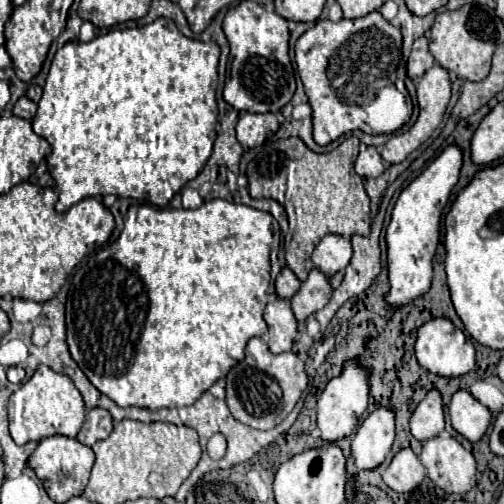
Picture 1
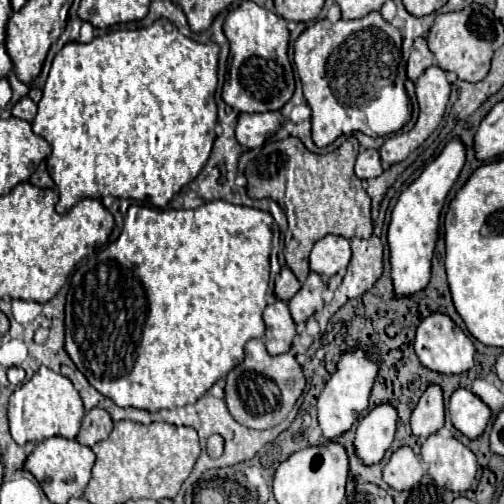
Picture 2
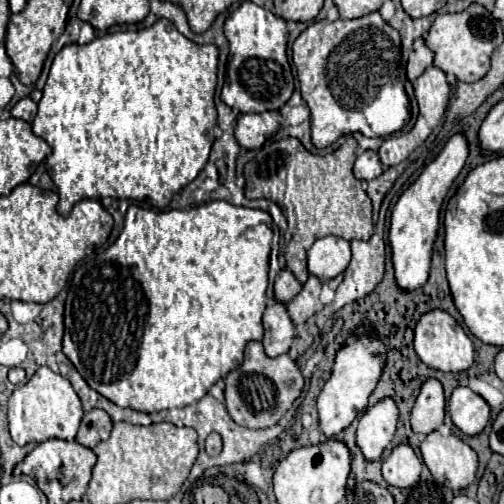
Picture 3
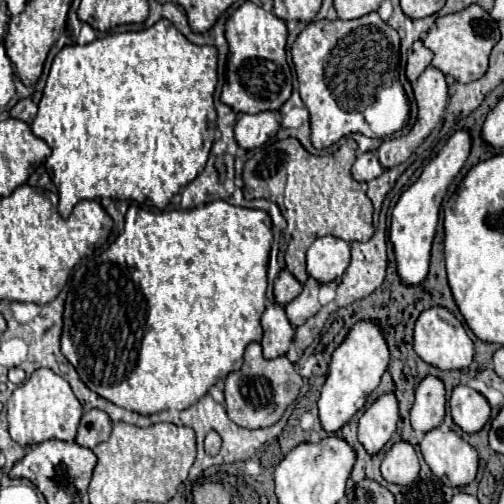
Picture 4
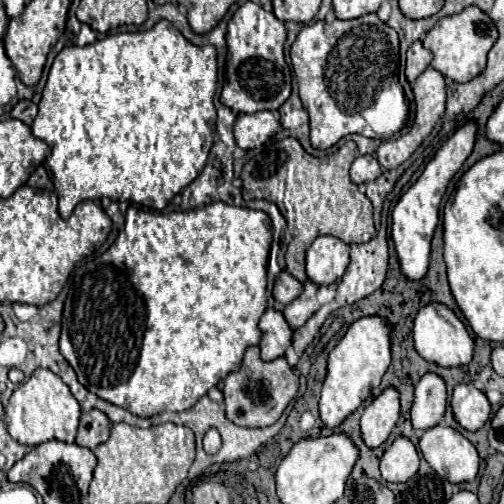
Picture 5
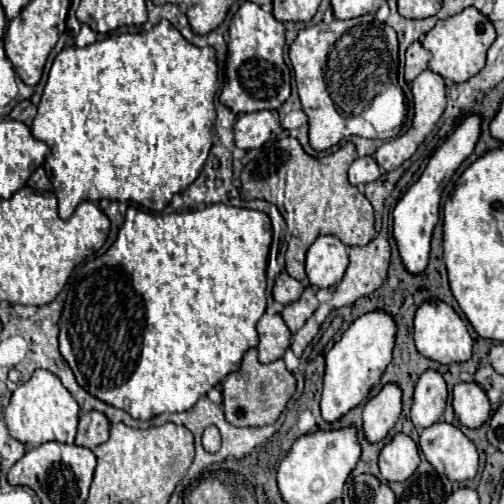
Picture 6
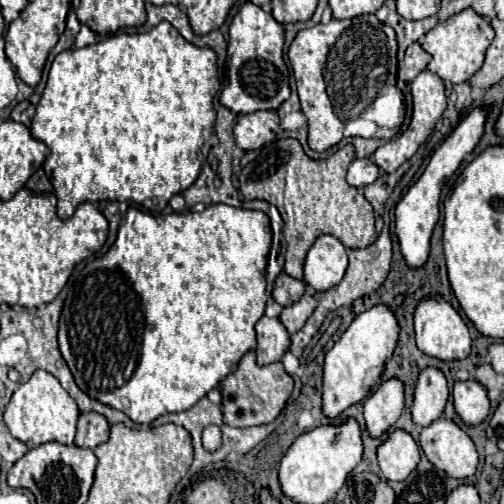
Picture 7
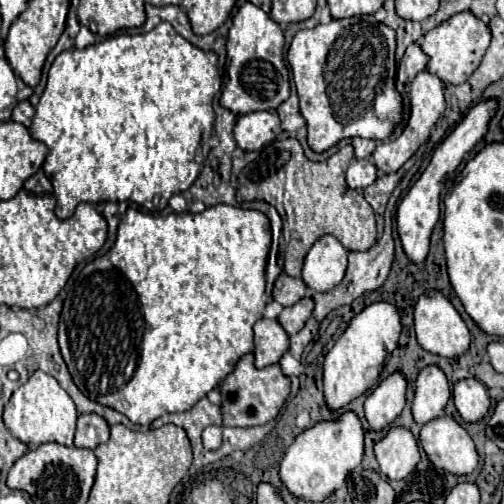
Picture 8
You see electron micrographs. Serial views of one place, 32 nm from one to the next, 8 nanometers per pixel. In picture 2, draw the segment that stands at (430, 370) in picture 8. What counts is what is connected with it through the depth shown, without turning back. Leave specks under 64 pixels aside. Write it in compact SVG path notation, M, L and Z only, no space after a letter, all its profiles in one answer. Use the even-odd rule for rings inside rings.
M430 384L428 390L422 394L418 406L412 412L410 426L412 426L412 434L418 438L428 438L444 426L442 390L436 384Z

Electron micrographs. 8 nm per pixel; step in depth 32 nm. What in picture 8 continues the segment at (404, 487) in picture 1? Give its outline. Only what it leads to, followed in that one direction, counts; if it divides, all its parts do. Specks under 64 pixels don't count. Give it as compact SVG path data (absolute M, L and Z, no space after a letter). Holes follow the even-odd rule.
M392 428L374 446L380 472L390 480L406 478L420 460L420 448L406 428Z

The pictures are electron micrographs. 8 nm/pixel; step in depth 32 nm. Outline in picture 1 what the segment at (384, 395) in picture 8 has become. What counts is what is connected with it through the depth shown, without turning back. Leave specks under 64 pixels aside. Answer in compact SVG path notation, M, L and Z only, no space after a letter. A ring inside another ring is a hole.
M378 408L358 428L352 440L352 460L360 470L378 468L394 442L394 412Z

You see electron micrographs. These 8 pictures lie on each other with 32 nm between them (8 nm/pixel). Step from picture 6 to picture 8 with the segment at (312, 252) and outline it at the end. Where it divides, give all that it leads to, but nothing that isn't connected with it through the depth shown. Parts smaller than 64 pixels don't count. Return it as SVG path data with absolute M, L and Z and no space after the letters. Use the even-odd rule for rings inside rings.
M320 236L304 260L302 280L316 292L330 292L346 272L348 250L334 236Z

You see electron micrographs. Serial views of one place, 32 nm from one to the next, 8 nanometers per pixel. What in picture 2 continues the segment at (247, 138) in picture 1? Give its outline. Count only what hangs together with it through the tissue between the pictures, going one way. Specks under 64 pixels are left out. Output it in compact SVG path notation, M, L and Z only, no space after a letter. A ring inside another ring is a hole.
M278 112L240 114L236 124L236 139L244 148L258 148L268 140L268 136L276 134L278 128Z

